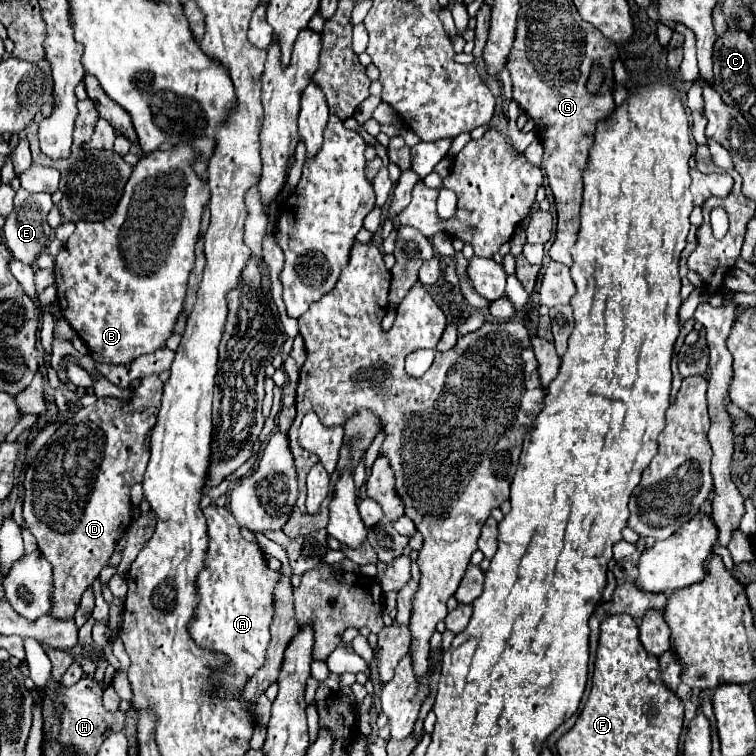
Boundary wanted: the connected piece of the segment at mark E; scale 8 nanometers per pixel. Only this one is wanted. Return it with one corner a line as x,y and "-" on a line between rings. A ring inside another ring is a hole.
24,189
16,191
14,209
8,213
6,225
4,225
4,241
16,259
20,259
24,263
34,263
38,253
48,245
52,229
46,223
46,215
52,205
54,203
48,193
28,193

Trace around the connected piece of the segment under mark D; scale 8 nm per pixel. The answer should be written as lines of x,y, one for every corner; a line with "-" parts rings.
158,375
140,377
128,401
114,397
100,397
92,407
80,407
38,451
36,459
26,471
24,521
30,533
38,539
40,553
52,565
52,609
54,619
72,619
80,605
80,597
88,585
98,577
114,553
114,543
130,525
130,487
142,481
150,451
146,449
146,435
154,427
162,397
162,381

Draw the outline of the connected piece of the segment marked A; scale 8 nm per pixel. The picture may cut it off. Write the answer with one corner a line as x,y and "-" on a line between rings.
208,505
204,517
208,525
208,551
204,567
196,577
198,605
188,623
188,633
198,647
228,655
230,671
216,675
224,687
220,697
226,697
230,691
242,689
264,665
270,643
270,621
274,615
272,591
280,575
266,565
258,543
250,543
240,535
240,527
226,507

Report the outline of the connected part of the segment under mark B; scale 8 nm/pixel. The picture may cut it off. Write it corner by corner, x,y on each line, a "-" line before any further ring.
176,145
170,151
154,151
142,157
126,183
116,211
106,221
76,223
76,231
56,257
54,275
60,311
98,363
132,363
140,355
164,347
174,333
184,305
186,281
194,267
194,239
198,239
200,219
210,201
208,183
192,167
196,159
198,155
190,145

